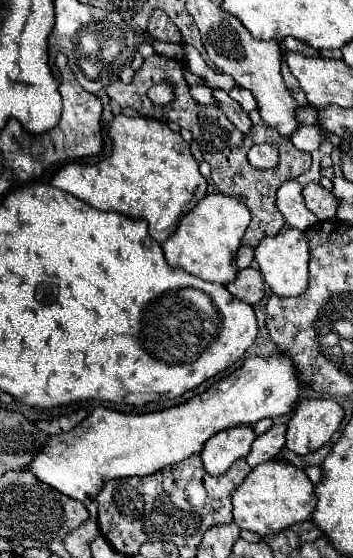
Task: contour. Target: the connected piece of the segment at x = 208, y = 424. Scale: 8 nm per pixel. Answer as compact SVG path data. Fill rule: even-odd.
M285 355L251 357L229 377L211 385L205 393L185 403L153 413L121 413L95 407L93 413L65 435L49 437L47 447L29 469L47 485L81 501L91 517L97 517L97 495L103 483L115 477L143 477L165 465L199 453L207 439L235 425L255 425L263 417L287 415L299 399L299 381Z

